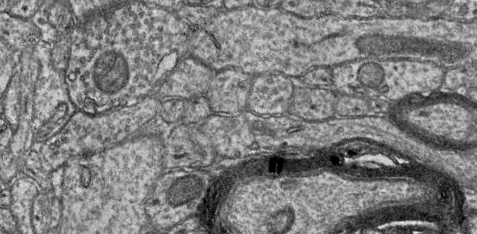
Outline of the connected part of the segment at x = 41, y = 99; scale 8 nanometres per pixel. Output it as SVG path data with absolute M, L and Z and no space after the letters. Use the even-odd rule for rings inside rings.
M38 39L32 50L33 55L40 64L40 73L34 93L32 120L34 134L38 133L41 127L52 118L60 105L64 104L67 106L65 116L55 123L51 131L47 133L51 135L47 138L47 141L55 134L58 134L78 111L70 100L65 73L56 70L52 64L51 49L51 44Z

